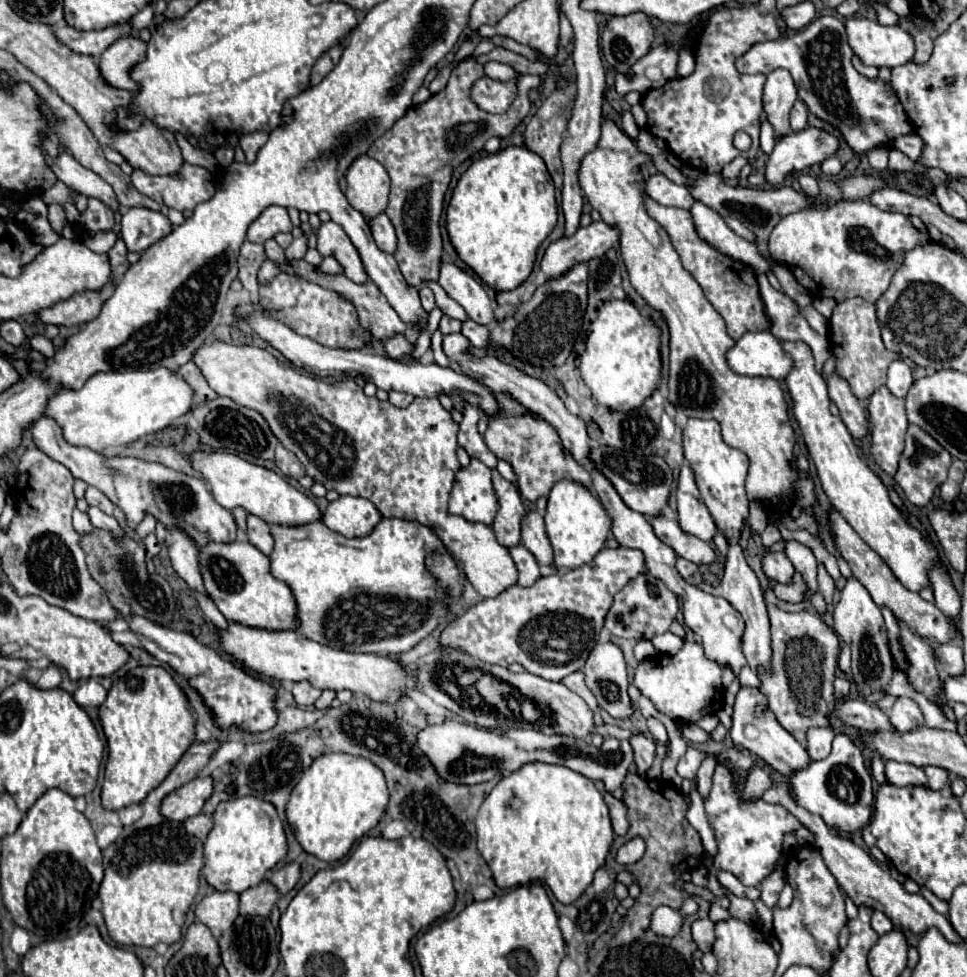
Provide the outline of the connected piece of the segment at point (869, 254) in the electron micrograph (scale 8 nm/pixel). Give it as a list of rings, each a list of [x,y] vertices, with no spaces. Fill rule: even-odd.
[[[861,199],[837,201],[827,211],[801,209],[783,217],[769,237],[769,251],[779,257],[779,263],[787,265],[795,277],[799,277],[799,283],[815,297],[833,297],[835,301],[843,301],[847,297],[863,297],[865,301],[875,303],[887,291],[891,277],[905,259],[905,253],[927,243],[931,243],[929,233],[915,229],[907,215],[883,211],[871,205],[867,199]]]

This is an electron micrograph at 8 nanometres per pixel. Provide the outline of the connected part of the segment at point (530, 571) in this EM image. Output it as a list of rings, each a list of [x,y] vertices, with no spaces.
[[[517,545],[513,549],[509,549],[515,565],[517,565],[517,571],[519,571],[519,585],[521,587],[531,587],[535,585],[539,579],[541,579],[541,573],[539,573],[539,565],[533,557],[531,551],[527,551],[523,545]]]

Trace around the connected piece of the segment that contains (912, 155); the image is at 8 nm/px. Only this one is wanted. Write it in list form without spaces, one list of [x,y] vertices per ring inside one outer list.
[[[913,133],[913,135],[907,135],[907,137],[899,137],[899,139],[893,143],[893,147],[899,149],[899,151],[903,151],[909,159],[919,161],[921,155],[923,155],[925,143],[923,143],[923,139],[921,139],[919,135]]]

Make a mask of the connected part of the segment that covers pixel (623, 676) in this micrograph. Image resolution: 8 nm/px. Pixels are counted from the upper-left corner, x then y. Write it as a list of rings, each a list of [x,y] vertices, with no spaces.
[[[599,643],[589,653],[583,667],[587,687],[597,697],[601,709],[615,719],[631,719],[633,707],[627,695],[627,669],[623,653],[617,645]]]

